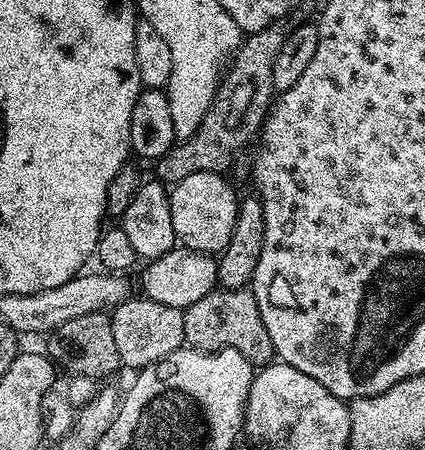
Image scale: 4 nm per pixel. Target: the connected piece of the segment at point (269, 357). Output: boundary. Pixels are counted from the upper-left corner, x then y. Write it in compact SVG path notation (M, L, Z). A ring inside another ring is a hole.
M252 287L221 288L208 292L199 302L184 309L183 316L184 343L200 352L217 352L220 348L230 348L243 358L247 358L254 366L264 366L274 359L271 334L267 334L267 326L263 326L263 318L259 314L259 302L255 298Z

